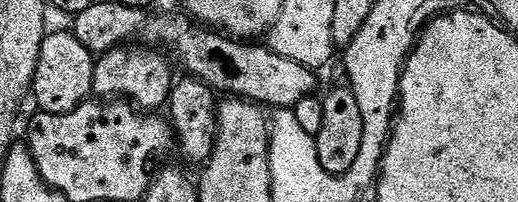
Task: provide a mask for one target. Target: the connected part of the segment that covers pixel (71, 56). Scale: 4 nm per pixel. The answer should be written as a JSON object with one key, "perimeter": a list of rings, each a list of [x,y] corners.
{"perimeter":[[[65,32],[65,34],[49,33],[38,52],[38,64],[32,77],[31,97],[36,97],[36,102],[40,105],[37,107],[45,114],[69,114],[74,108],[89,101],[92,94],[95,67],[94,56],[86,48],[86,44],[82,44],[82,40],[76,38],[75,34],[71,32]]]}

